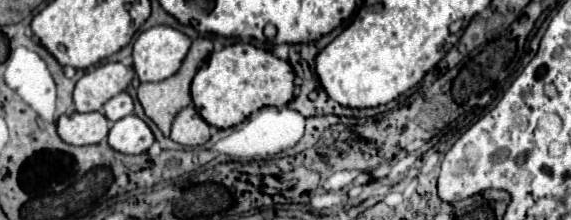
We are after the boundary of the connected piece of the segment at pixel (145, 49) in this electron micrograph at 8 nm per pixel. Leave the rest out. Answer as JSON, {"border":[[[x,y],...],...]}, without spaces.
{"border":[[[153,26],[141,32],[133,44],[133,68],[141,82],[161,82],[173,76],[191,40],[169,26]]]}

